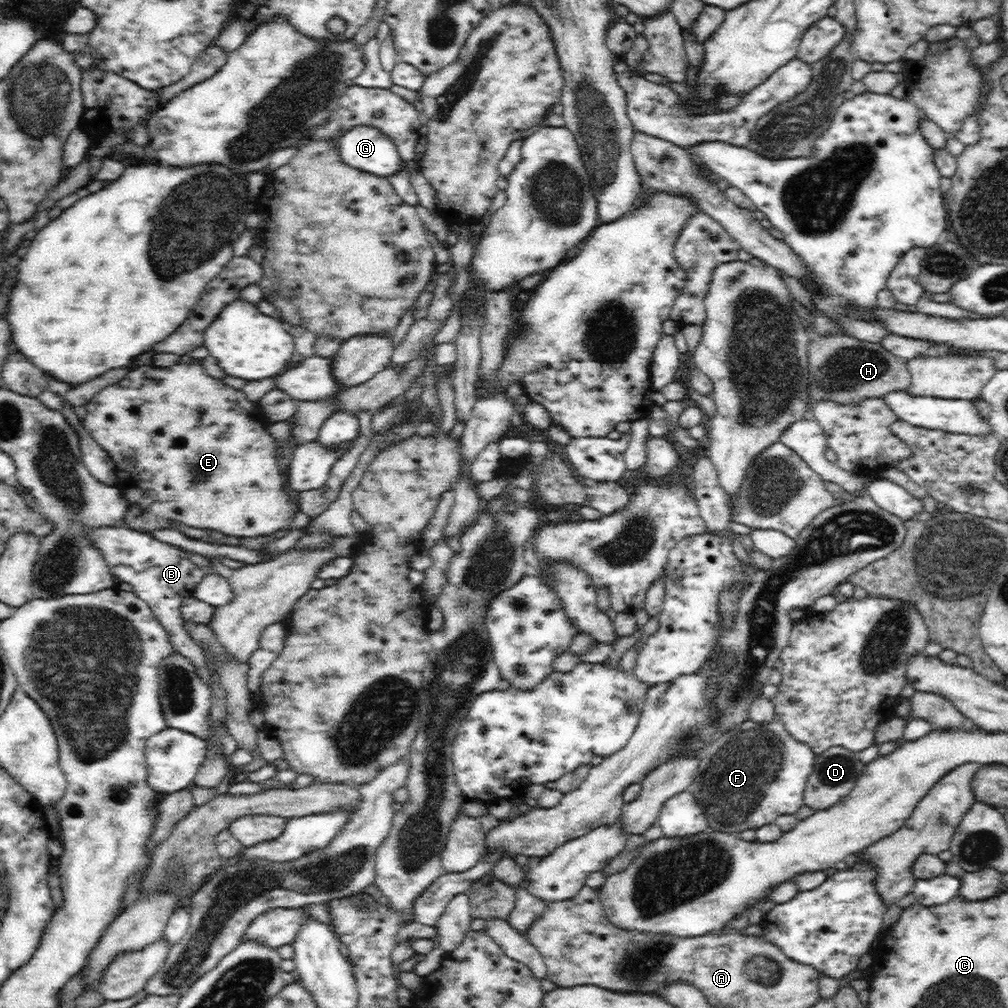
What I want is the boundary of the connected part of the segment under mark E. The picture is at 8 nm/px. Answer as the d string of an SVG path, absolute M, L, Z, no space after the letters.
M181 355L179 361L168 367L160 367L154 364L143 365L132 369L123 379L115 384L109 385L96 393L90 401L85 404L86 412L83 425L85 429L94 437L94 440L110 455L114 461L116 472L116 482L114 485L122 491L122 496L126 497L128 510L123 519L123 526L135 531L150 533L156 529L177 529L178 525L194 527L197 529L210 528L216 532L222 532L226 536L244 538L249 536L266 536L280 530L288 528L294 514L299 511L296 505L288 502L288 495L282 487L282 473L280 463L276 457L278 442L267 431L264 424L264 417L258 403L246 399L244 392L238 391L225 385L206 373L202 367L200 359L189 355Z

